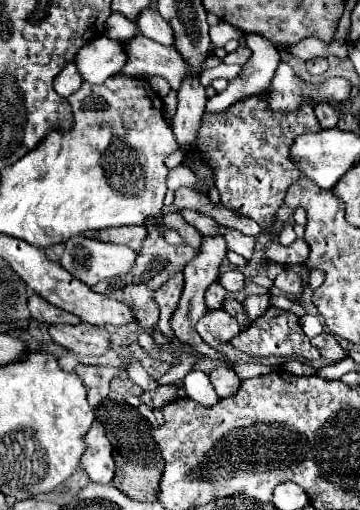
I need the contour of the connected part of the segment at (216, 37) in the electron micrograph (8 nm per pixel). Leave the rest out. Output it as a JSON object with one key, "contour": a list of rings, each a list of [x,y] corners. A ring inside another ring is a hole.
{"contour":[[[225,21],[211,27],[211,41],[215,47],[225,47],[227,41],[241,39],[241,37],[243,37],[243,33],[239,29],[233,29],[233,25],[227,25]]]}

